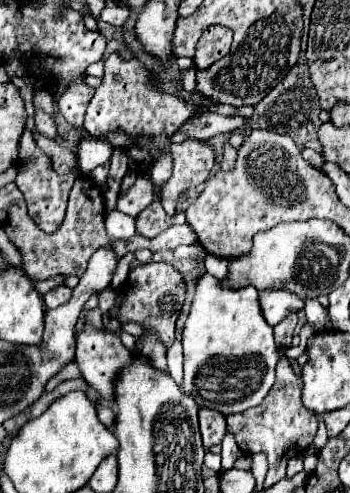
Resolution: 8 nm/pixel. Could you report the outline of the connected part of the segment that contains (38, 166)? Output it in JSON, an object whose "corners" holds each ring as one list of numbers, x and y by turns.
{"corners":[[26,128,22,134,22,142,20,142,20,150,18,150,18,176,16,176,16,186,22,192,26,204,28,204,28,214,30,218,36,222,36,226,48,234,52,234,54,230,58,230,58,226,62,226,62,218,66,216,66,202,68,202,68,194,72,190,72,184,76,180,76,176,72,172,68,174,58,174,52,168,52,158,48,154,44,154,34,138,32,132]]}

